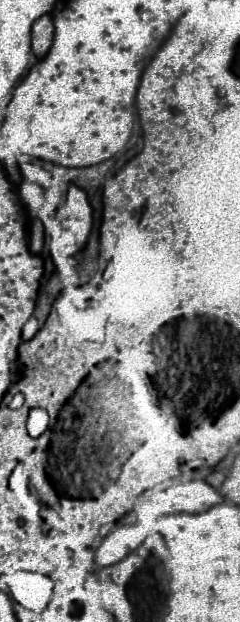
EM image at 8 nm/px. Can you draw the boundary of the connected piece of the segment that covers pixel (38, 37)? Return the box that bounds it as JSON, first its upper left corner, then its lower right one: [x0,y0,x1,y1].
[32,19,54,59]

